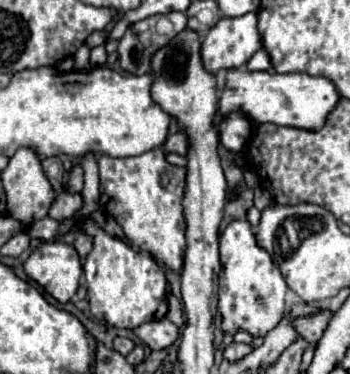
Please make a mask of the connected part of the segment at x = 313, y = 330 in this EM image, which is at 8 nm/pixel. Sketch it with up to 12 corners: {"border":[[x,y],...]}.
{"border":[[328,308],[294,322],[306,342],[318,342],[330,318]]}

